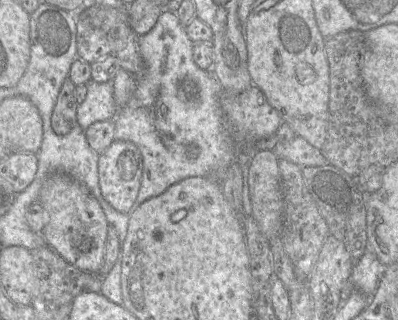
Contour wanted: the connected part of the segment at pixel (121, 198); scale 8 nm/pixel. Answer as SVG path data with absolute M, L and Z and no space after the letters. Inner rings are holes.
M114 140L98 160L104 200L115 210L130 214L140 189L142 171L143 158L138 147L129 141Z

